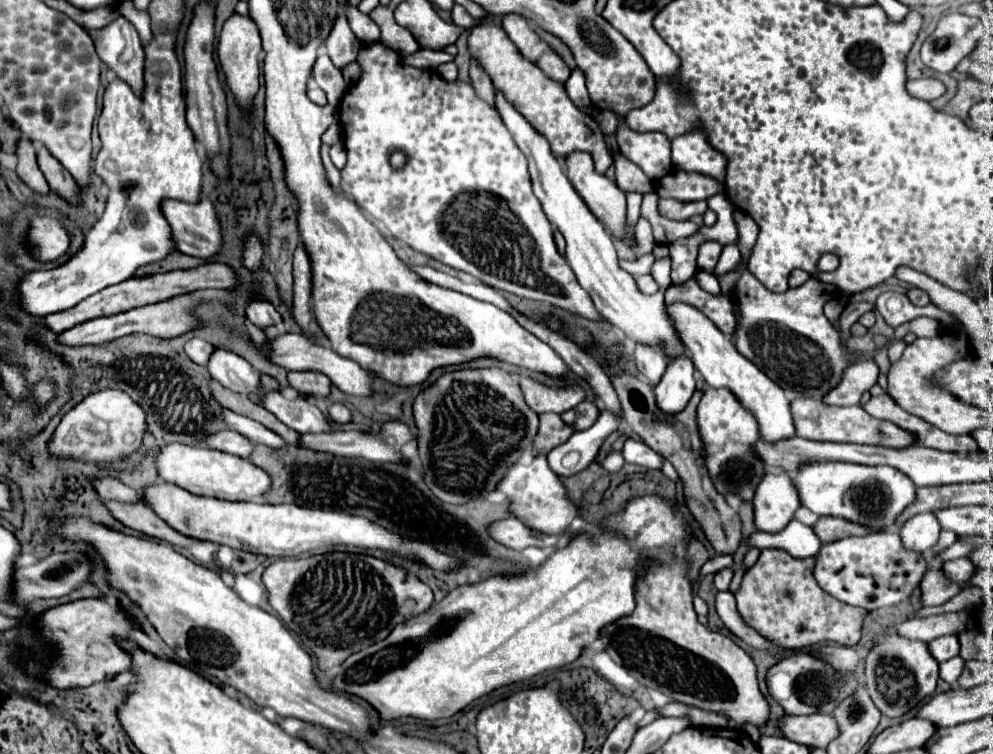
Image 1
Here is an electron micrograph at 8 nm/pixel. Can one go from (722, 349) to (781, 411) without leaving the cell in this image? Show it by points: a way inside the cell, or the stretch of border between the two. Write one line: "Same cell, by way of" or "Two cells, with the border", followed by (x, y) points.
Same cell, by way of (747, 393), (767, 414)

